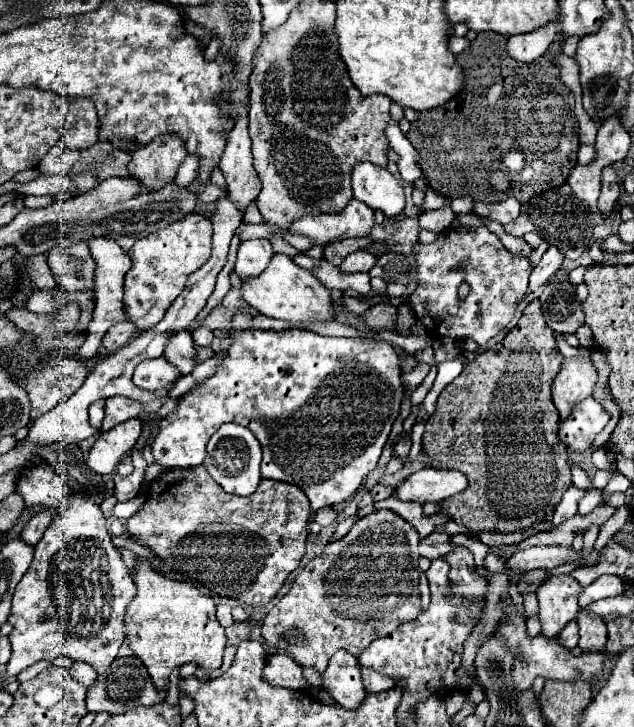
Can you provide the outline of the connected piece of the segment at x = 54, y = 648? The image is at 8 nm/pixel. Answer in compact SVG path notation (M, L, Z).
M46 464L24 468L18 476L16 492L24 498L28 507L41 505L42 508L60 510L54 516L54 522L48 526L44 538L36 544L34 560L24 578L18 582L12 598L12 612L8 618L8 622L14 626L10 634L12 658L6 664L6 676L18 676L24 668L32 666L34 662L52 662L58 656L68 656L72 660L86 662L98 674L102 674L118 656L118 650L126 638L124 614L130 600L136 596L134 580L120 556L120 550L112 544L112 538L106 532L106 518L98 504L94 504L88 496L74 492L68 486L66 478Z

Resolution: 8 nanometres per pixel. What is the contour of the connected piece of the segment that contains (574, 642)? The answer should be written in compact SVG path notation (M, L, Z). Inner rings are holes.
M570 622L562 632L560 632L560 644L566 646L568 650L574 650L578 646L578 624Z

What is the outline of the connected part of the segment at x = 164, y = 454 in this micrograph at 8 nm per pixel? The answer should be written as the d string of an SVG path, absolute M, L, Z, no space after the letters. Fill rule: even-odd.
M238 310L228 326L228 336L232 338L230 348L226 350L224 360L220 362L220 366L214 370L214 374L210 378L206 378L202 384L196 384L190 392L182 394L178 400L178 406L174 412L170 412L166 418L162 418L160 422L160 430L158 436L152 442L152 454L154 454L154 462L160 464L162 468L190 468L190 466L198 466L204 462L206 458L206 444L210 440L210 436L228 422L234 424L242 424L248 430L252 430L252 434L258 438L258 442L262 444L262 478L270 478L270 480L280 480L280 482L288 482L288 484L296 484L300 490L304 490L304 494L308 496L312 510L320 510L326 506L334 506L340 502L346 502L354 496L354 492L364 484L366 476L376 468L378 458L382 454L382 448L388 440L388 434L392 430L392 424L400 412L400 402L402 402L402 382L400 382L400 362L398 362L398 354L396 350L388 344L388 342L376 342L376 340L360 340L360 338L330 338L330 336L320 336L316 332L310 330L300 330L300 328L288 328L288 330L262 330L262 328L254 328L252 326L252 316Z

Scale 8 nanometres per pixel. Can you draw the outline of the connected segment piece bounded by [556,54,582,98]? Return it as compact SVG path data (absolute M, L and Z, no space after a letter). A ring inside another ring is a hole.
M566 54L560 56L560 60L556 60L556 64L560 66L560 76L562 82L572 90L574 98L582 98L582 88L580 88L580 78L578 78L578 64L574 58L568 58Z

